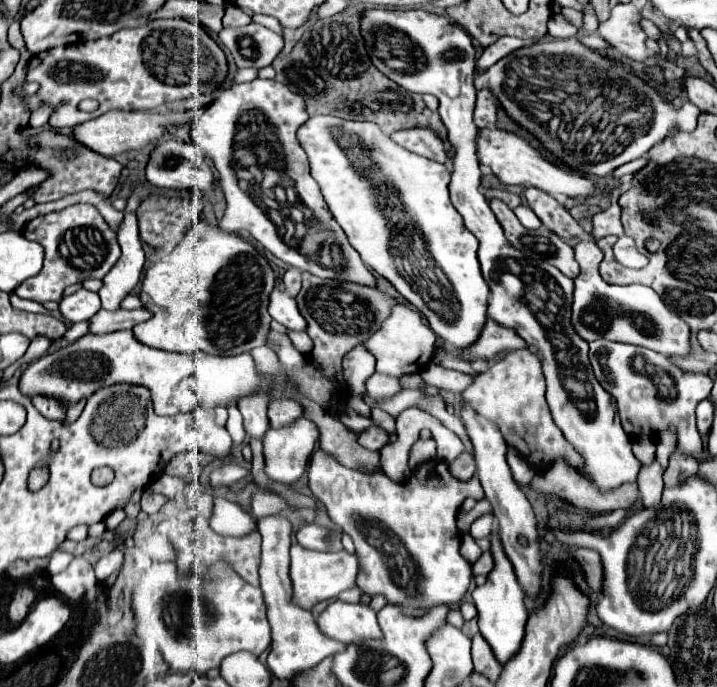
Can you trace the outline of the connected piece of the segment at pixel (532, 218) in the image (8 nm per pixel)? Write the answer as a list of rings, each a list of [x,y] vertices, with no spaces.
[[[517,206],[513,212],[515,212],[515,216],[519,218],[519,222],[523,222],[525,228],[529,228],[529,230],[537,230],[537,228],[543,226],[541,220],[539,220],[539,218],[533,214],[533,210],[529,210],[527,206]]]

